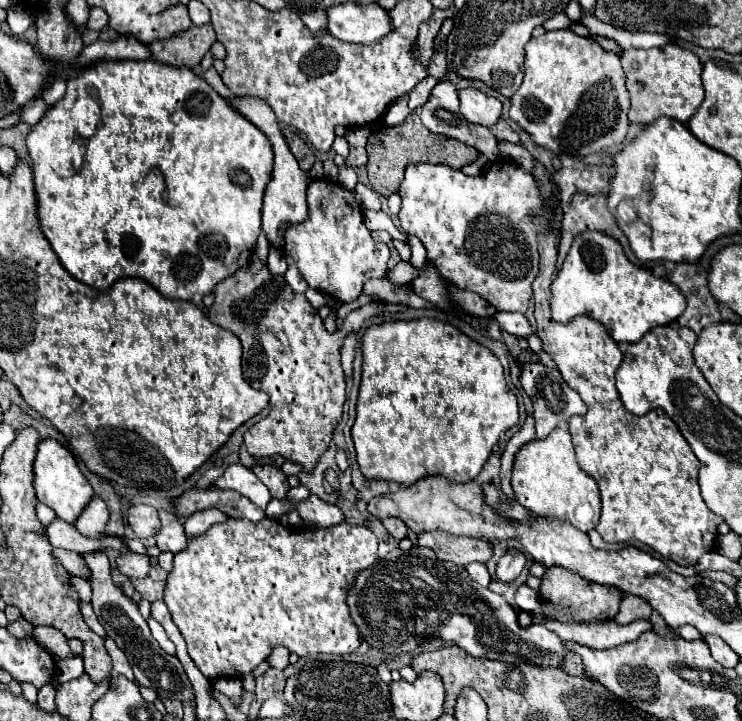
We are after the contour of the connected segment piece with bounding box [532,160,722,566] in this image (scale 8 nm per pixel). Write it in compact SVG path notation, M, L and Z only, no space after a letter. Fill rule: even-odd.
M534 160L532 176L538 184L544 216L548 220L548 230L540 234L540 272L532 282L534 318L544 350L558 364L566 384L576 390L588 406L584 418L572 416L568 424L578 464L586 474L594 476L602 494L602 516L596 530L604 542L640 542L662 558L680 566L692 566L704 552L714 550L718 536L716 526L722 522L720 516L708 512L700 496L700 462L664 410L650 410L646 416L632 416L632 420L628 416L628 424L624 424L626 416L614 386L614 372L622 362L622 352L604 326L592 318L576 318L568 324L550 318L550 284L556 270L562 228L560 190L538 160ZM548 198L556 198L556 206L548 206Z

